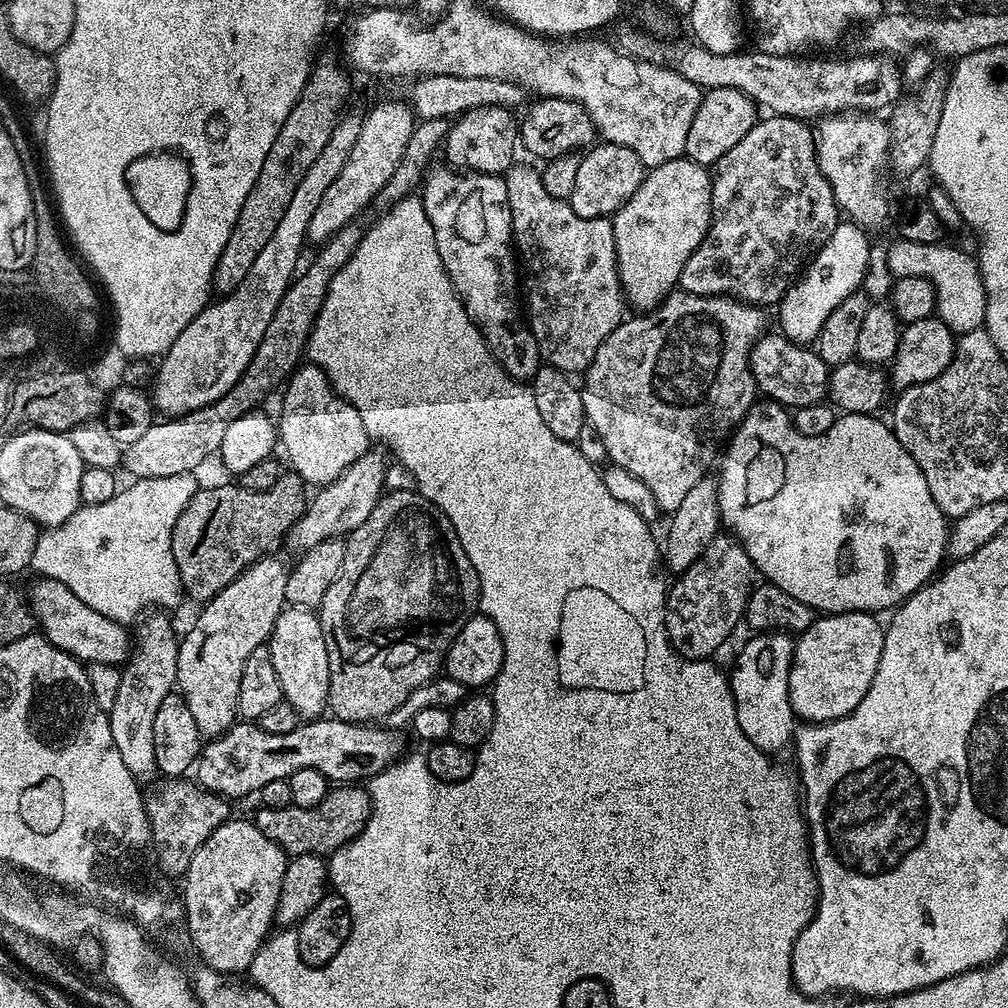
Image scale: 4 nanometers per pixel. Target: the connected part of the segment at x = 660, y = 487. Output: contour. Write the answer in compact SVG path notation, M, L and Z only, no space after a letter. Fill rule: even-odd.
M673 290L665 296L664 301L651 314L636 314L633 320L628 318L621 322L605 338L602 346L598 346L598 354L594 354L592 365L582 374L584 384L582 383L580 393L582 394L585 421L590 425L591 431L592 428L596 431L596 436L600 439L605 454L609 456L607 459L613 464L630 470L630 474L634 474L634 478L641 480L650 490L650 494L654 494L661 513L671 514L678 510L678 506L682 506L682 502L686 498L686 494L690 494L694 482L698 482L711 469L708 467L711 466L712 459L714 459L713 464L717 459L718 449L731 437L736 425L743 420L744 415L758 399L758 389L748 361L752 347L756 345L756 341L762 335L760 320L755 316L755 312L758 312L756 305L747 304L729 296L699 296L681 290Z

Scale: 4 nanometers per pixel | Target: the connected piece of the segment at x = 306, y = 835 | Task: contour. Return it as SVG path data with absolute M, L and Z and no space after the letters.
M336 786L329 790L318 806L293 806L282 810L260 806L257 809L254 823L258 830L262 830L262 834L266 834L266 838L270 838L270 842L277 844L289 857L314 854L328 858L364 829L372 813L372 799L363 787Z

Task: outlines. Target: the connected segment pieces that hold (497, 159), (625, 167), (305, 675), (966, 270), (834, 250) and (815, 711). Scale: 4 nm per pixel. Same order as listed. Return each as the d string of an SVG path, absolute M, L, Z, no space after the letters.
M486 105L470 109L459 117L449 127L446 149L448 148L447 163L453 169L464 172L482 172L485 174L504 174L512 167L516 150L518 151L518 120L514 117L513 109L503 108L502 105Z
M607 142L589 147L580 156L578 174L574 177L574 194L570 203L574 214L582 218L611 217L638 190L646 175L646 165L634 150Z
M288 606L280 613L266 646L274 658L274 670L284 691L284 700L305 721L325 715L330 690L330 658L319 615L307 608Z
M918 243L918 248L922 248L922 266L928 266L928 270L919 276L928 278L934 283L937 319L940 319L948 329L959 336L983 327L988 299L985 296L980 267L975 259L969 253L967 255L946 245L943 243Z
M849 220L837 223L834 234L805 265L799 278L779 300L780 324L783 335L797 342L815 341L822 322L830 316L834 306L844 302L850 294L861 291L870 264L870 242L867 231Z
M834 612L821 615L806 631L795 637L792 645L792 665L788 671L788 697L792 711L809 725L828 724L831 720L850 714L866 698L870 682L878 670L882 658L885 625L879 624L870 612Z

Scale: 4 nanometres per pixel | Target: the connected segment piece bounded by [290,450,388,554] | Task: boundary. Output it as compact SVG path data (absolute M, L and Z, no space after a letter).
M369 450L354 462L342 470L342 474L334 482L323 485L316 497L309 499L306 504L304 517L292 527L290 541L297 548L297 553L303 554L309 548L318 546L327 540L347 537L349 532L358 530L366 518L370 518L370 510L385 495L384 479L388 476L388 460L383 456L383 451Z

